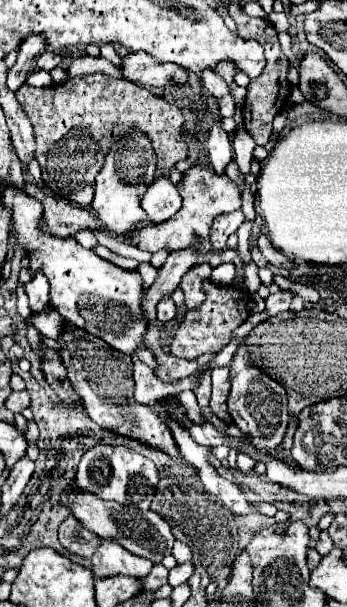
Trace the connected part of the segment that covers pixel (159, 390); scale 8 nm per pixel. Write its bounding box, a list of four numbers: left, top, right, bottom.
[133,362,183,406]

